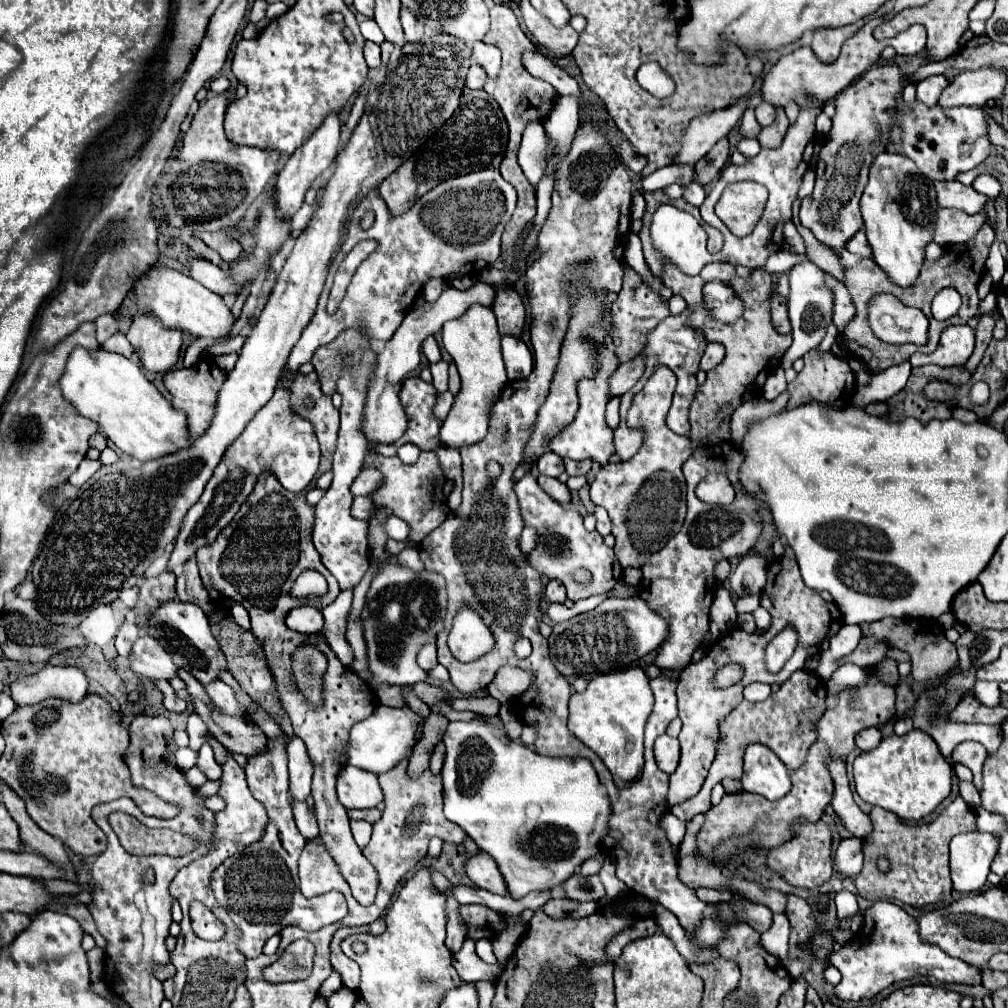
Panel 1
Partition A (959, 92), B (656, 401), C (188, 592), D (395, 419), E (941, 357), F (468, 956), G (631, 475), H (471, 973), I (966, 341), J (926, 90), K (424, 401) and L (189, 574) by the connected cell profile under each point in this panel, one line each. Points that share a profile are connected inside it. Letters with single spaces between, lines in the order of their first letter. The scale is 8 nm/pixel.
A
B G
C L
D
E I
F H
J
K

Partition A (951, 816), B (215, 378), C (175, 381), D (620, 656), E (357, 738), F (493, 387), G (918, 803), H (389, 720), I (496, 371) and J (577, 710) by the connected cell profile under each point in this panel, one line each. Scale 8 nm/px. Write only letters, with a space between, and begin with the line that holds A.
A
B C
D
E H
F I
G
J

